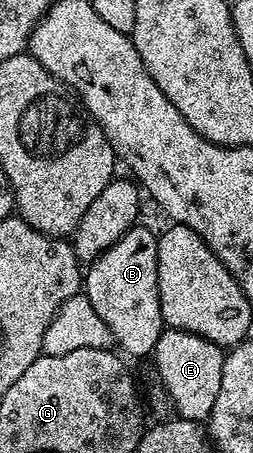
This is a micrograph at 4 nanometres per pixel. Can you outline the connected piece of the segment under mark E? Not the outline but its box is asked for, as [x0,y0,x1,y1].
[154,328,225,423]

